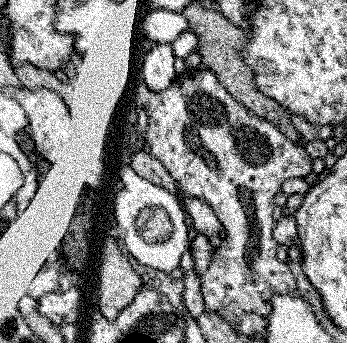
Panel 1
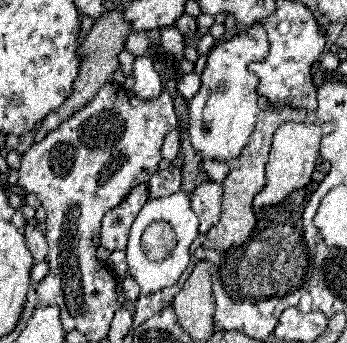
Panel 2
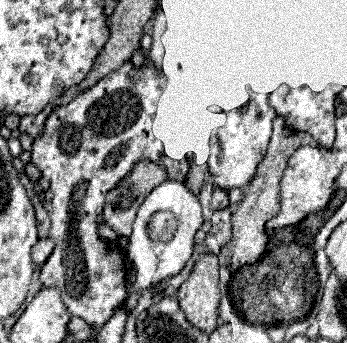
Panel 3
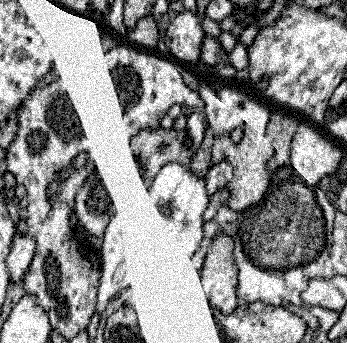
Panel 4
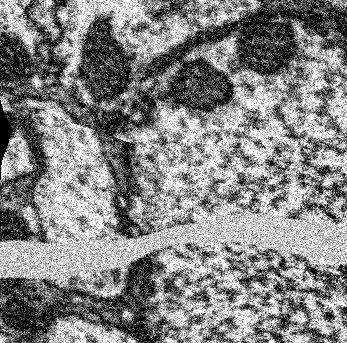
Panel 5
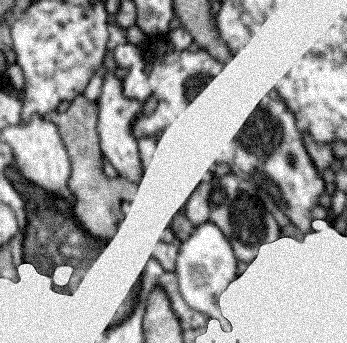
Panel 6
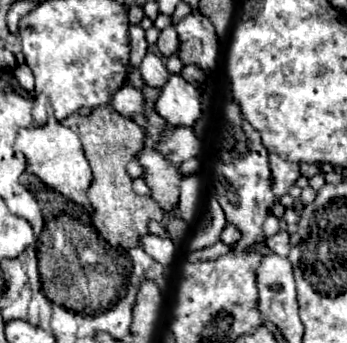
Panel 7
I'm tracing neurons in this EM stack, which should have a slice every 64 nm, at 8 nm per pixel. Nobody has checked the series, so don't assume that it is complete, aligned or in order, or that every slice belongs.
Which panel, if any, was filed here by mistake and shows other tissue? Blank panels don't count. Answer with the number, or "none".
5

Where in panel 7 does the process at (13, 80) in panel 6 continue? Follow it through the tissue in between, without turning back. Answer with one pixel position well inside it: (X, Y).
(25, 76)

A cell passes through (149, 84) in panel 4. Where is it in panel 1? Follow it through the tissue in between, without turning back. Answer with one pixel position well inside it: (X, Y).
(211, 146)

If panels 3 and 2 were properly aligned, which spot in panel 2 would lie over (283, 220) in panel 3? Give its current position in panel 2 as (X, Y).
(272, 196)

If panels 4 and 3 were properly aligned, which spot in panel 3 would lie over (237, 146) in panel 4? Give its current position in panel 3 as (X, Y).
(237, 207)

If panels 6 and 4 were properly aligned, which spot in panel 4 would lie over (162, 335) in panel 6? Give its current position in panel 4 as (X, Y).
(221, 285)

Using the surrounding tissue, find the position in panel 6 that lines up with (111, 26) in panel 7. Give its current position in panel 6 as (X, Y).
(88, 20)

